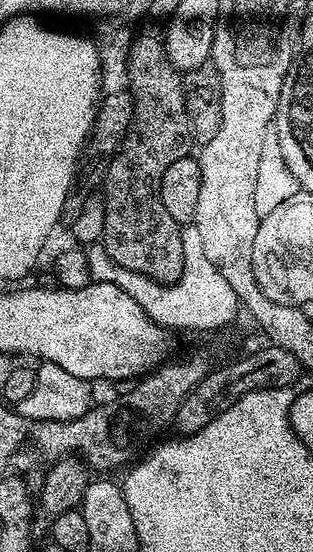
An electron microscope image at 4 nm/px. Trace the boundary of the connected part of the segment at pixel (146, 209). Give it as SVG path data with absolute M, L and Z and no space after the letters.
M153 35L132 36L129 44L129 56L126 58L128 92L133 98L133 124L129 132L119 143L116 155L108 160L109 168L105 171L105 228L101 234L100 246L105 248L107 257L116 267L146 275L154 283L172 285L179 281L183 273L183 249L186 240L181 240L182 228L163 209L161 200L161 182L163 173L175 165L175 161L186 158L190 154L191 136L189 118L185 104L185 85L182 72L178 71L165 54L164 42Z

